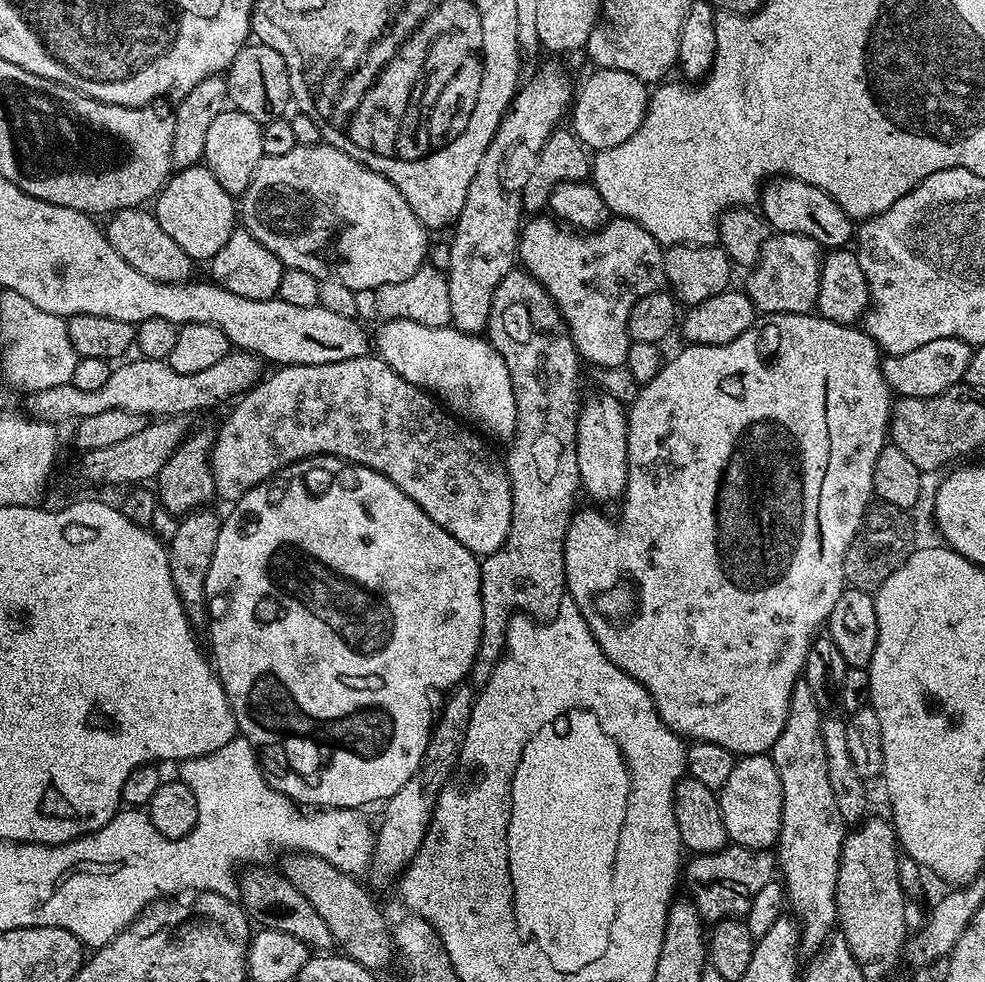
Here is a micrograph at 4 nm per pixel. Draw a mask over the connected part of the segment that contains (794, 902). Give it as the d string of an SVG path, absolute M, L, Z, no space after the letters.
M801 678L796 681L790 710L786 718L786 726L782 726L782 734L778 734L778 742L774 742L770 753L774 766L778 770L778 778L782 782L784 805L782 806L782 826L778 841L778 872L786 889L786 900L800 926L801 949L819 953L828 943L837 927L836 918L836 875L840 865L840 855L846 835L846 825L838 806L834 802L834 794L830 791L830 778L826 775L826 746L822 746L822 706L814 698L814 692Z

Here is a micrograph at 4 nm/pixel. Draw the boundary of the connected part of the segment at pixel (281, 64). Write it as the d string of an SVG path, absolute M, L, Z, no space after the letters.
M249 42L234 58L234 62L228 67L226 73L228 81L228 100L235 111L242 114L250 114L262 126L279 120L290 108L292 91L290 90L290 78L286 70L286 62L278 50L259 42Z

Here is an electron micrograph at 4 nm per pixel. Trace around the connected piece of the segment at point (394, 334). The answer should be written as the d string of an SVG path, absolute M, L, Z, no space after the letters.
M385 319L380 325L376 336L374 332L374 348L380 359L402 374L406 382L424 389L445 409L475 426L485 437L511 441L516 435L518 406L510 382L510 370L506 370L506 362L502 362L498 350L494 350L483 335L408 320Z

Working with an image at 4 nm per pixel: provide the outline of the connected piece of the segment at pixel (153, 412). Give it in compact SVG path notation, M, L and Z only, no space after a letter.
M240 349L229 351L221 361L193 374L179 374L165 360L141 356L135 359L120 366L118 364L100 390L80 390L68 383L29 393L25 397L25 411L31 418L55 426L61 425L60 422L75 422L82 417L102 414L103 411L112 409L130 410L143 416L171 418L210 408L215 402L226 400L230 396L234 398L243 395L259 383L263 373L260 358L255 353Z

